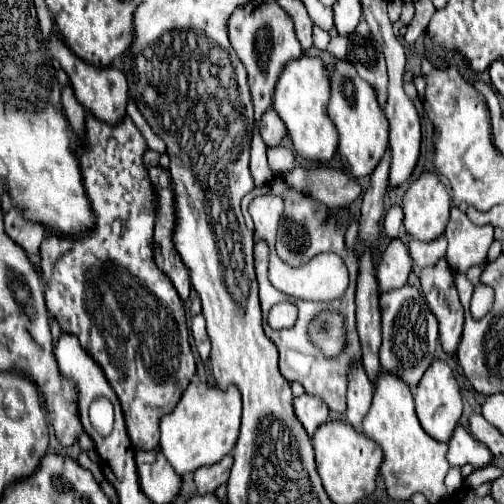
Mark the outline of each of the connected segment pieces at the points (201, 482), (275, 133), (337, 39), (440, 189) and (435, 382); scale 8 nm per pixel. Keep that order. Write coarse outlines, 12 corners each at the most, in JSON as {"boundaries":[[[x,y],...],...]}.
{"boundaries":[[[232,455],[194,473],[198,493],[216,491],[228,481]],[[274,109],[262,115],[266,147],[282,143],[286,127]],[[332,35],[326,51],[336,59],[346,57],[348,39]],[[436,173],[406,191],[404,229],[430,243],[444,235],[450,193]],[[446,361],[420,379],[414,403],[422,429],[450,441],[462,393]]]}

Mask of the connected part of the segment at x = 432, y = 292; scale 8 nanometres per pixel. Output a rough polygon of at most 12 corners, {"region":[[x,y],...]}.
{"region":[[446,259],[424,267],[424,297],[440,323],[440,345],[454,355],[464,311]]}

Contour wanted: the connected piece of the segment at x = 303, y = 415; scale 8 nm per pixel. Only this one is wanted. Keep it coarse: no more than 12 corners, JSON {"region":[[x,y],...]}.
{"region":[[300,395],[294,409],[312,437],[328,419],[328,407],[316,395]]}

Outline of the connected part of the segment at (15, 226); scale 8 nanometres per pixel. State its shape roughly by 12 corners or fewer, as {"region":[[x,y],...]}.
{"region":[[18,209],[4,215],[6,235],[26,253],[38,253],[44,229]]}

